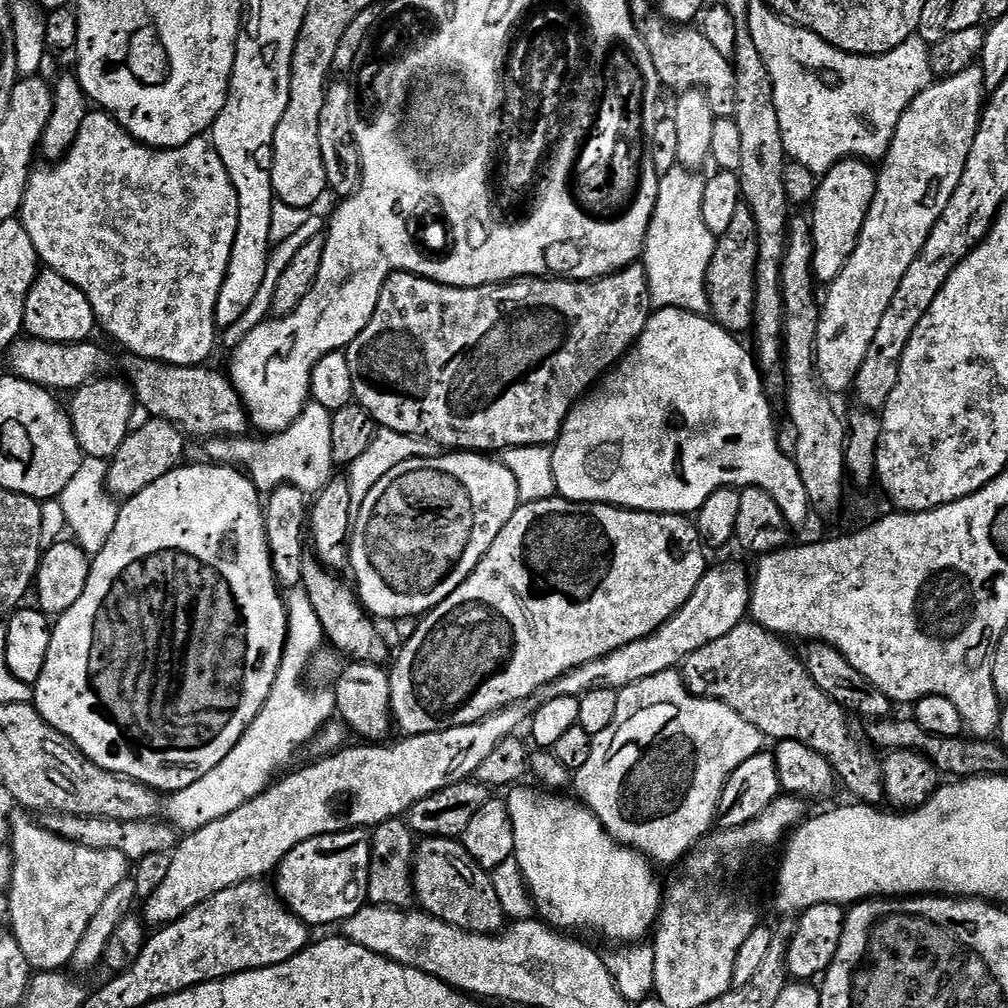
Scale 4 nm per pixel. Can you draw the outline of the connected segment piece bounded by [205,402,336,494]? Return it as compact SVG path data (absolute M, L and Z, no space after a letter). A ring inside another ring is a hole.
M310 402L302 414L284 432L273 433L254 440L251 436L213 437L205 444L207 459L247 472L252 483L262 494L267 494L283 484L296 484L309 494L319 493L333 477L336 463L330 445L333 430L332 413L321 404Z

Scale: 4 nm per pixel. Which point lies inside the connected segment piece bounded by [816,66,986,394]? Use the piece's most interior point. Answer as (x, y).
(924, 163)

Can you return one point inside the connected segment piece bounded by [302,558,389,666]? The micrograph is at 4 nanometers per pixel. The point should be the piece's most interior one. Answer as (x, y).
(346, 623)

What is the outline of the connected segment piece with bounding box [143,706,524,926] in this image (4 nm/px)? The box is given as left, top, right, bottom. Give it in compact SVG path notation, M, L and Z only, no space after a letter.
M520 706L504 708L476 724L447 728L421 736L404 736L393 748L384 748L388 746L377 746L372 742L360 746L364 748L345 746L333 756L308 763L301 772L289 771L285 780L277 779L261 796L255 796L250 802L238 806L238 810L226 814L226 818L218 818L202 826L202 830L187 833L177 843L171 853L172 861L166 878L162 878L159 886L143 901L145 922L156 924L152 926L173 924L222 890L238 886L247 880L264 878L267 872L268 875L275 873L282 858L286 858L286 854L290 854L294 846L302 846L302 842L310 838L349 832L352 828L371 830L382 822L403 817L416 802L422 802L422 798L430 798L430 794L446 786L473 779L478 766L482 766L490 750L494 750L498 742L517 731L516 727L524 720L522 709Z

